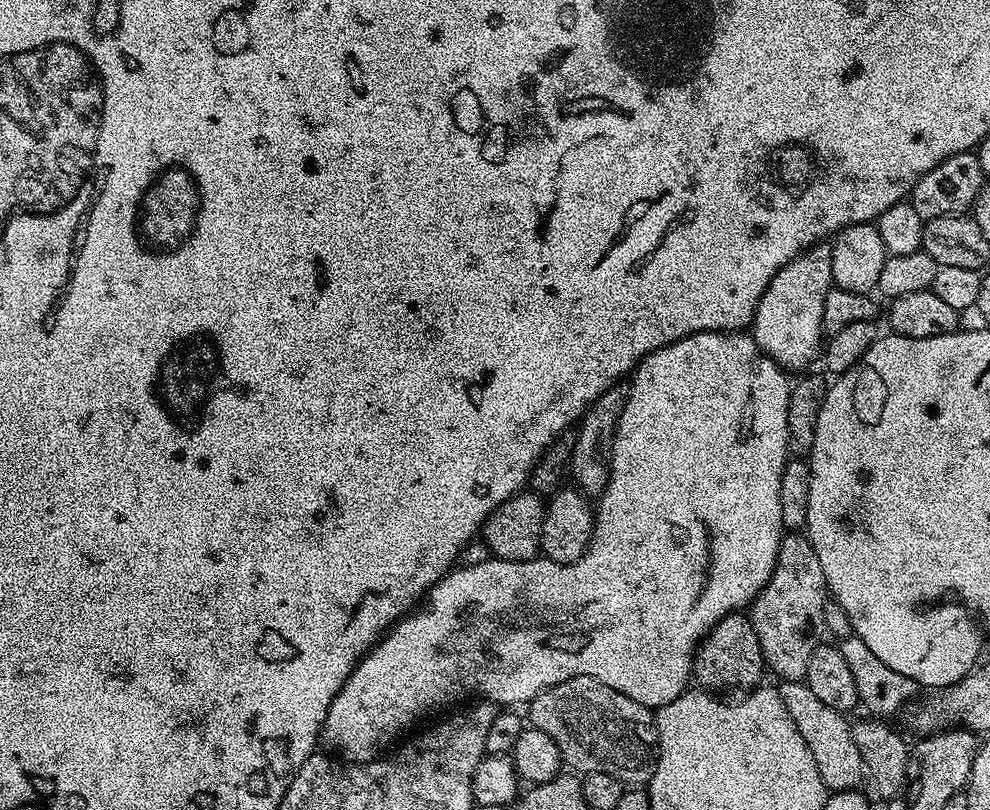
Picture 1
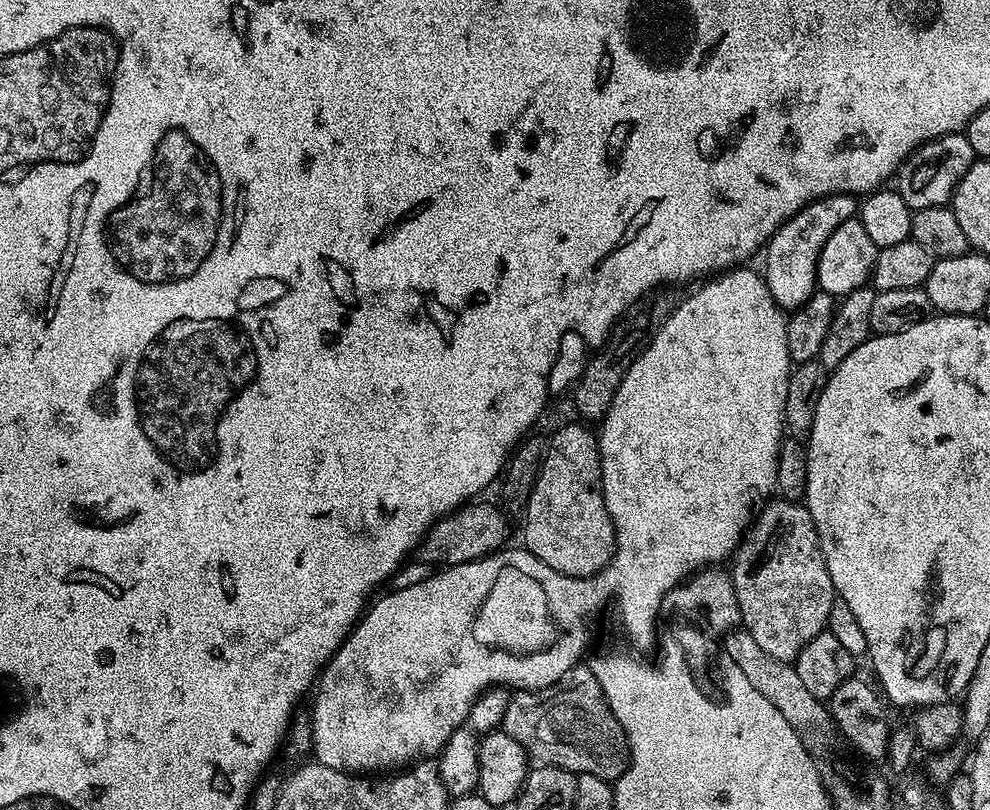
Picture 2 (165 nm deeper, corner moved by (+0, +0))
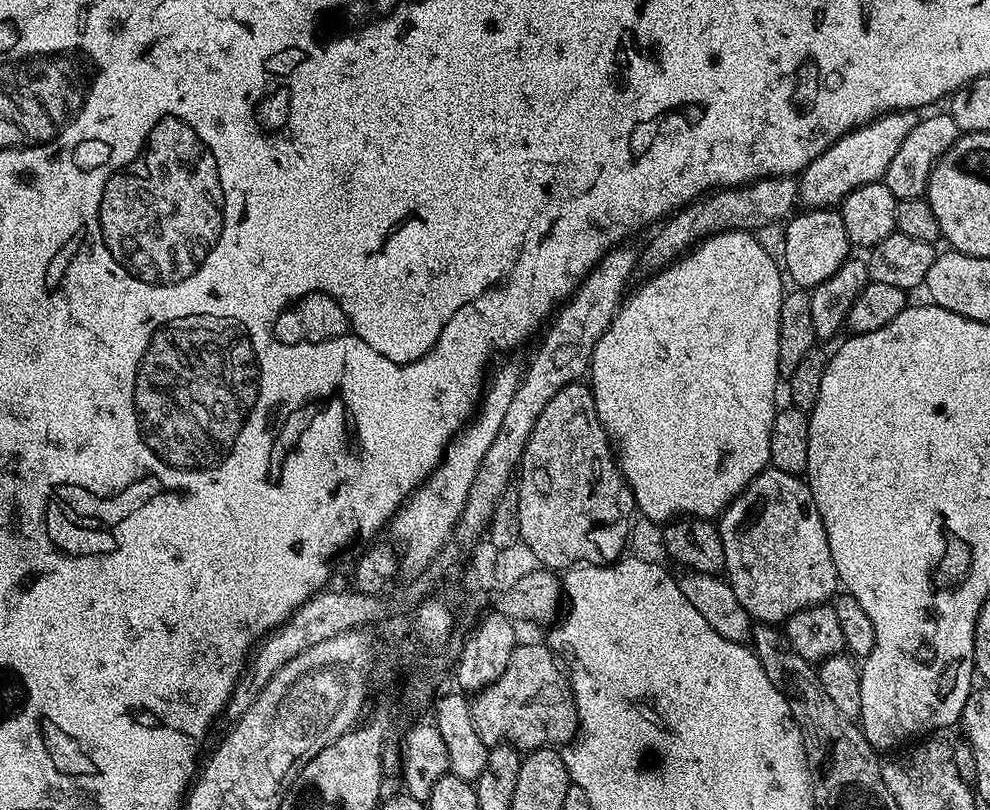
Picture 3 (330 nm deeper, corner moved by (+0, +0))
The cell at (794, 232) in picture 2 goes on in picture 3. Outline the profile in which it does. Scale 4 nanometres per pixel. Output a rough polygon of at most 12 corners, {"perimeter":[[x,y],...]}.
{"perimeter":[[917,113],[847,132],[798,176],[805,209],[879,184]]}

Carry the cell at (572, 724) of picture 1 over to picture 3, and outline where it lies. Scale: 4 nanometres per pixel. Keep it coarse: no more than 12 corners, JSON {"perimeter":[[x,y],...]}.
{"perimeter":[[547,643],[470,700],[484,744],[564,746],[580,719]]}

